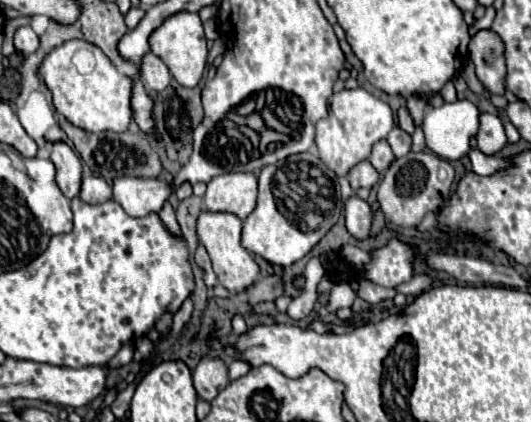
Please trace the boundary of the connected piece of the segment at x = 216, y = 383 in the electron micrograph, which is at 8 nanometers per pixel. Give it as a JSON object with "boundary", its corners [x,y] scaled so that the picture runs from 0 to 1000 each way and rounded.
{"boundary":[[[390,844],[363,877],[363,915],[375,948],[397,953],[427,910],[431,910],[431,891],[427,891],[424,853]]]}

